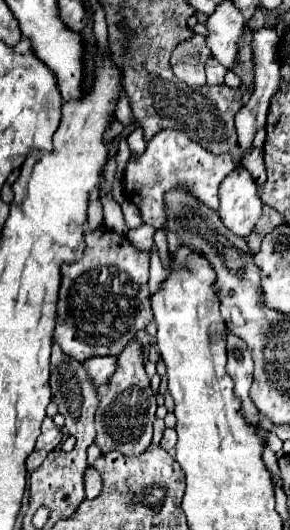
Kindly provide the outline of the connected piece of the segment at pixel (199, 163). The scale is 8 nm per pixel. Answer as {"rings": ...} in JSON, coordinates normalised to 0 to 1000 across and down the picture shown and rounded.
{"rings":[[[576,242],[576,245],[548,245],[507,268],[507,279],[493,291],[445,294],[424,325],[424,366],[445,381],[459,381],[479,392],[500,423],[528,430],[562,430],[576,419],[576,385],[569,385],[576,362],[624,355],[659,370],[672,370],[707,389],[748,396],[755,347],[803,317],[810,317],[810,306],[797,302],[790,291],[741,294],[700,283],[686,272],[659,268],[631,249]]]}

